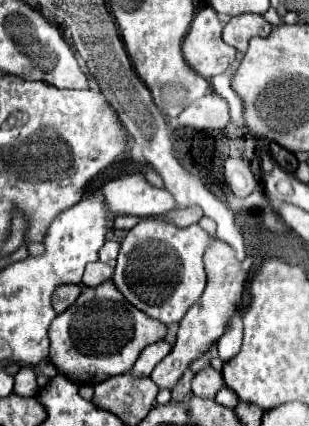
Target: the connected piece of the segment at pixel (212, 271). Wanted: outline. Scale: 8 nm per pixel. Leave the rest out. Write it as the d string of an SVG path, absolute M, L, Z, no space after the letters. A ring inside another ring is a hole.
M215 238L213 244L205 252L205 272L207 272L207 286L205 286L203 296L189 308L189 312L185 314L185 318L179 324L177 342L175 342L173 350L155 366L155 370L151 374L151 380L159 388L171 390L179 382L183 372L193 364L193 360L207 354L209 348L219 342L219 338L229 330L229 320L239 310L249 272L241 268L241 262L235 258L235 250Z

